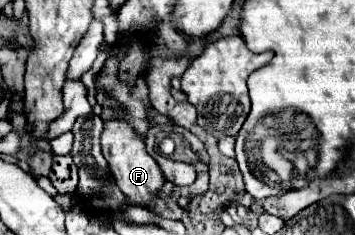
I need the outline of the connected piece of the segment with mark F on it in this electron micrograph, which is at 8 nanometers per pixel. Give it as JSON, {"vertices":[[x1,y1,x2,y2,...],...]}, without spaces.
{"vertices":[[121,121,105,123,103,135,101,135,101,149,111,167,115,185,125,193,129,203,143,207,149,201,157,199,157,193,161,191,161,187,165,183,165,175,159,167,159,163,145,151,145,143,137,137,137,133,129,125,125,125]]}

